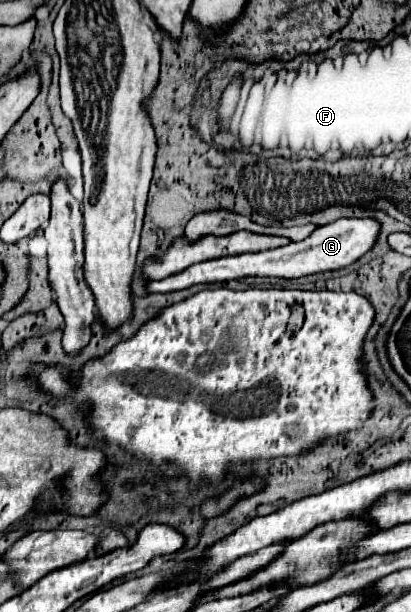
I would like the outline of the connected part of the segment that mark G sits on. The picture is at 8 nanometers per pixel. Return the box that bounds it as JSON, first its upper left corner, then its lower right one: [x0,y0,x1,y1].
[148,218,380,292]

